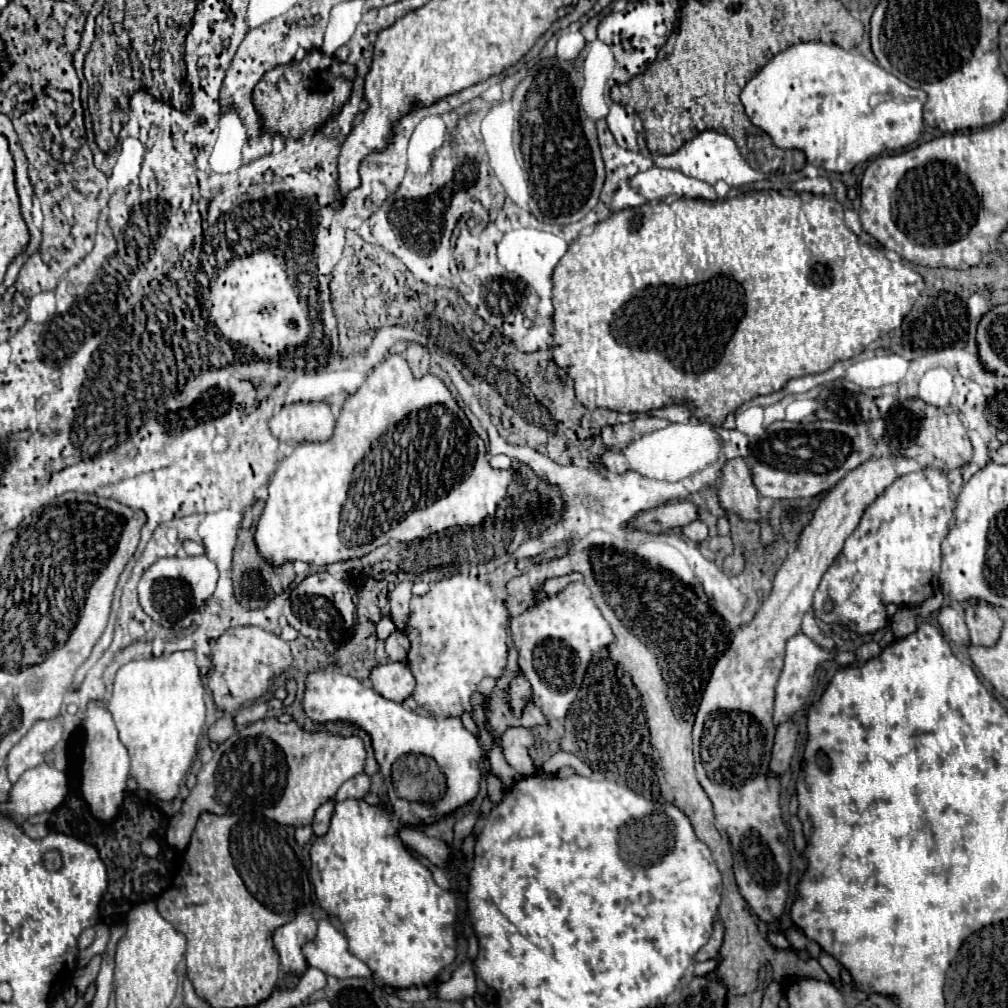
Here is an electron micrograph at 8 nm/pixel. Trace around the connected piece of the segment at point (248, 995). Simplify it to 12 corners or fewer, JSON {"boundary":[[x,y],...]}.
{"boundary":[[202,813],[160,915],[212,1007],[276,987],[310,897],[288,827]]}

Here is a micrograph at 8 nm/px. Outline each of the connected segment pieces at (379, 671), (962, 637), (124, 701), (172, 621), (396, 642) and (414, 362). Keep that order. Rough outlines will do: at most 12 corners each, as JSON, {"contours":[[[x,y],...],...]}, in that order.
{"contours":[[[404,663],[372,669],[374,691],[402,703],[414,691],[414,677]],[[942,607],[938,623],[946,639],[968,645],[962,607]],[[196,653],[122,665],[108,701],[138,787],[178,795],[206,719]],[[206,557],[158,559],[140,579],[142,609],[166,629],[192,625],[214,593]],[[394,631],[386,641],[390,661],[408,653],[408,637]],[[410,343],[404,357],[416,377],[428,373],[430,353]]]}

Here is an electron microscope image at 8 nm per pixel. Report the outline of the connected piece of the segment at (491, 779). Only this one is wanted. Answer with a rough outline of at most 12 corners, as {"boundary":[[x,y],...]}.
{"boundary":[[488,773],[488,795],[498,803],[504,793],[504,785],[494,773]]}

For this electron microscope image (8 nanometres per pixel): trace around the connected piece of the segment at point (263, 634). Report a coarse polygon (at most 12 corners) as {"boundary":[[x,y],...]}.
{"boundary":[[228,629],[212,651],[208,687],[226,715],[210,741],[234,733],[232,717],[292,663],[278,635]]}

